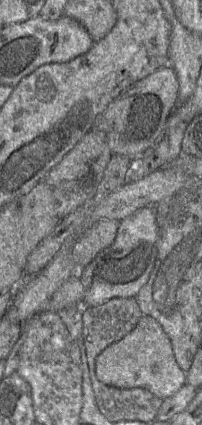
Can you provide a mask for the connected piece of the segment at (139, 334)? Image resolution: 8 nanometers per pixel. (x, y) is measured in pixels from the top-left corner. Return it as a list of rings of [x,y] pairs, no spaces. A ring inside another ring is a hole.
[[[142,316],[130,333],[97,356],[95,372],[97,379],[106,386],[119,389],[143,388],[162,400],[171,397],[186,384],[186,373],[175,360],[168,336],[150,316]]]

